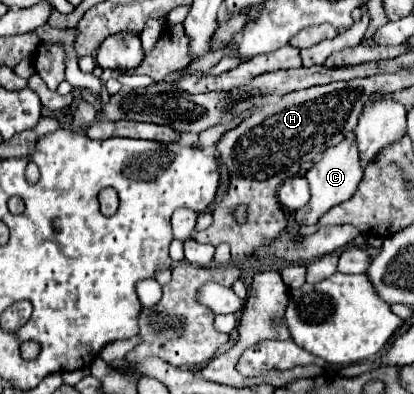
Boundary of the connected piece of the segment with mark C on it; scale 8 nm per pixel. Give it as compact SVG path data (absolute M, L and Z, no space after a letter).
M350 134L348 138L344 138L336 146L328 146L322 152L320 162L306 172L306 180L310 184L312 198L310 198L310 202L304 208L298 208L294 212L294 216L296 216L298 224L316 224L318 218L322 214L326 214L332 206L336 206L338 202L350 200L354 190L358 188L358 184L362 180L362 162L360 162L360 154L358 154L358 146L356 146L354 134Z

